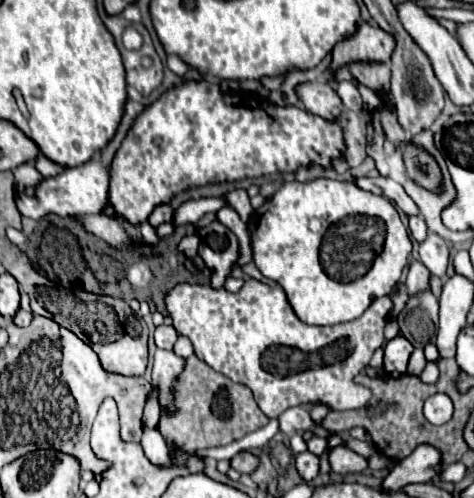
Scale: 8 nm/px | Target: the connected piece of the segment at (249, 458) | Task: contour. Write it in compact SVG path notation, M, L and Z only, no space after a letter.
M240 452L232 458L232 468L236 468L238 472L246 472L246 474L252 474L258 468L258 464L260 464L258 456L250 452Z

